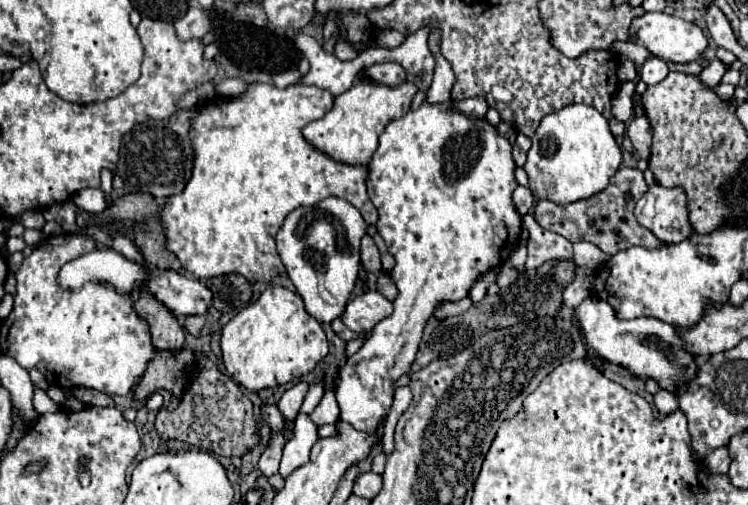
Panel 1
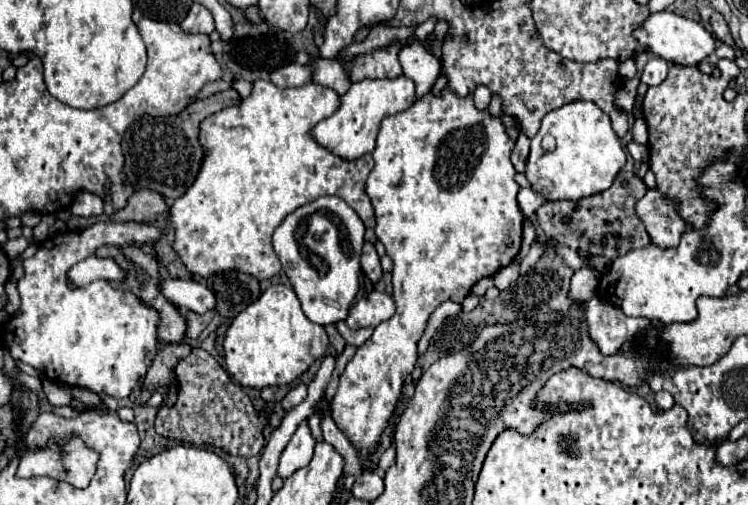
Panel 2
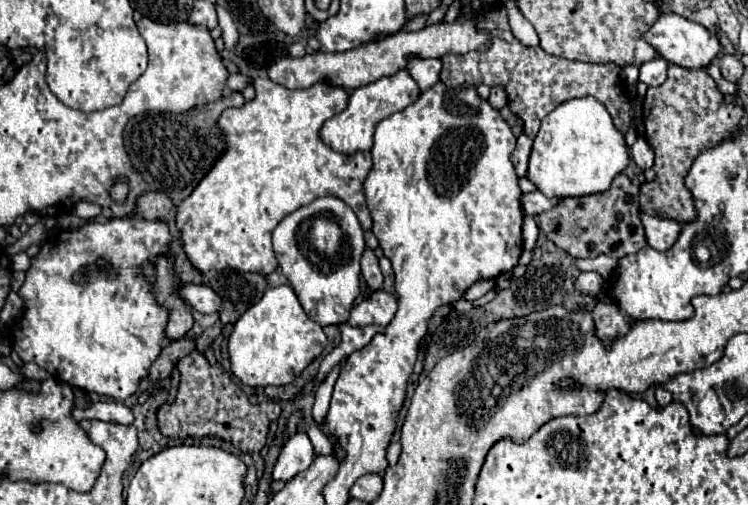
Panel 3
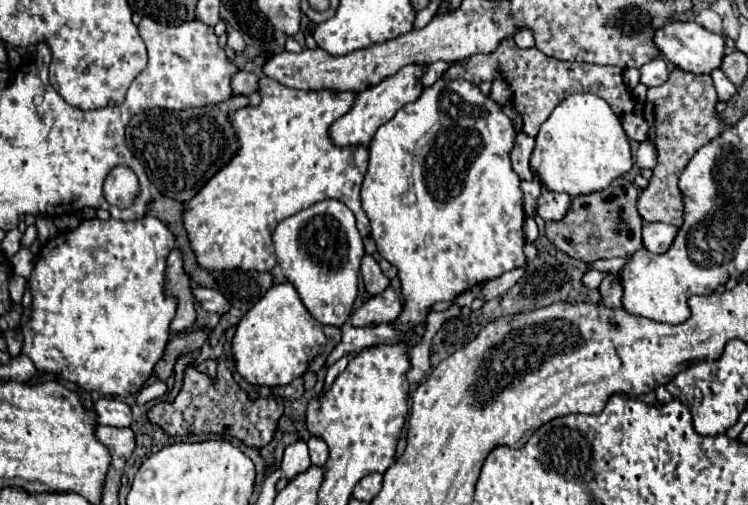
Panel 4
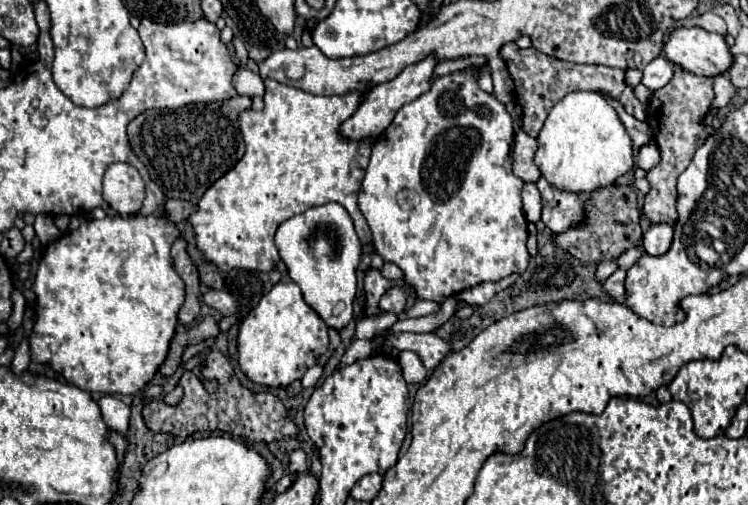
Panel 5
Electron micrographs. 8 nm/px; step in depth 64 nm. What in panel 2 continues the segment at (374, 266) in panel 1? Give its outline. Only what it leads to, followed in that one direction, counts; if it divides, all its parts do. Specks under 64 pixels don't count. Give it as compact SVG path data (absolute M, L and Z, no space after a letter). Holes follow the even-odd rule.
M364 242L364 250L362 250L362 260L360 260L360 264L362 264L362 270L366 272L366 276L368 276L372 282L376 282L376 280L382 276L380 258L378 258L378 254L376 254L374 244Z

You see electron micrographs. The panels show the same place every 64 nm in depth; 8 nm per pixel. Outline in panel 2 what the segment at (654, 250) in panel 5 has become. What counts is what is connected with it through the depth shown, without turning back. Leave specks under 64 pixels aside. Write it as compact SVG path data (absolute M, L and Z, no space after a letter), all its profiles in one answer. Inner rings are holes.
M656 188L648 190L636 204L636 214L644 222L652 242L660 248L676 246L686 232L686 222L680 218L678 204Z

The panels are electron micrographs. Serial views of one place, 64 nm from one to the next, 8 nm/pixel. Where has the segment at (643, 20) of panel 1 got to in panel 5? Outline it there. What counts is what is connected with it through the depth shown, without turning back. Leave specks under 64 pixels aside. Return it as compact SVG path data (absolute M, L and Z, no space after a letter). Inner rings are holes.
M700 26L674 28L664 38L664 56L698 76L718 76L732 66L732 54L724 36L706 32Z

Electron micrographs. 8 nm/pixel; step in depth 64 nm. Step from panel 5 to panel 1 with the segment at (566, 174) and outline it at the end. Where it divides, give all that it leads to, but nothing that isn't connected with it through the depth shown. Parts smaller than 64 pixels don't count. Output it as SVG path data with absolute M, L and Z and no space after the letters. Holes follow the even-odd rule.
M570 104L560 112L552 112L542 118L536 134L532 136L532 148L528 150L528 160L524 164L524 170L528 174L528 188L538 200L550 200L554 204L570 204L594 196L596 192L602 192L608 186L610 178L616 174L620 162L622 162L622 152L608 128L606 118L592 106Z

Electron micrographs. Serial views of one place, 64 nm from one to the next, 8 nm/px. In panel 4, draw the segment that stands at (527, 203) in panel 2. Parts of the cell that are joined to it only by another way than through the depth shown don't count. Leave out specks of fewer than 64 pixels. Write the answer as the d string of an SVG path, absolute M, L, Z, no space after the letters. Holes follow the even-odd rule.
M542 188L542 194L536 200L536 214L542 220L562 220L570 206L568 194L558 194Z

